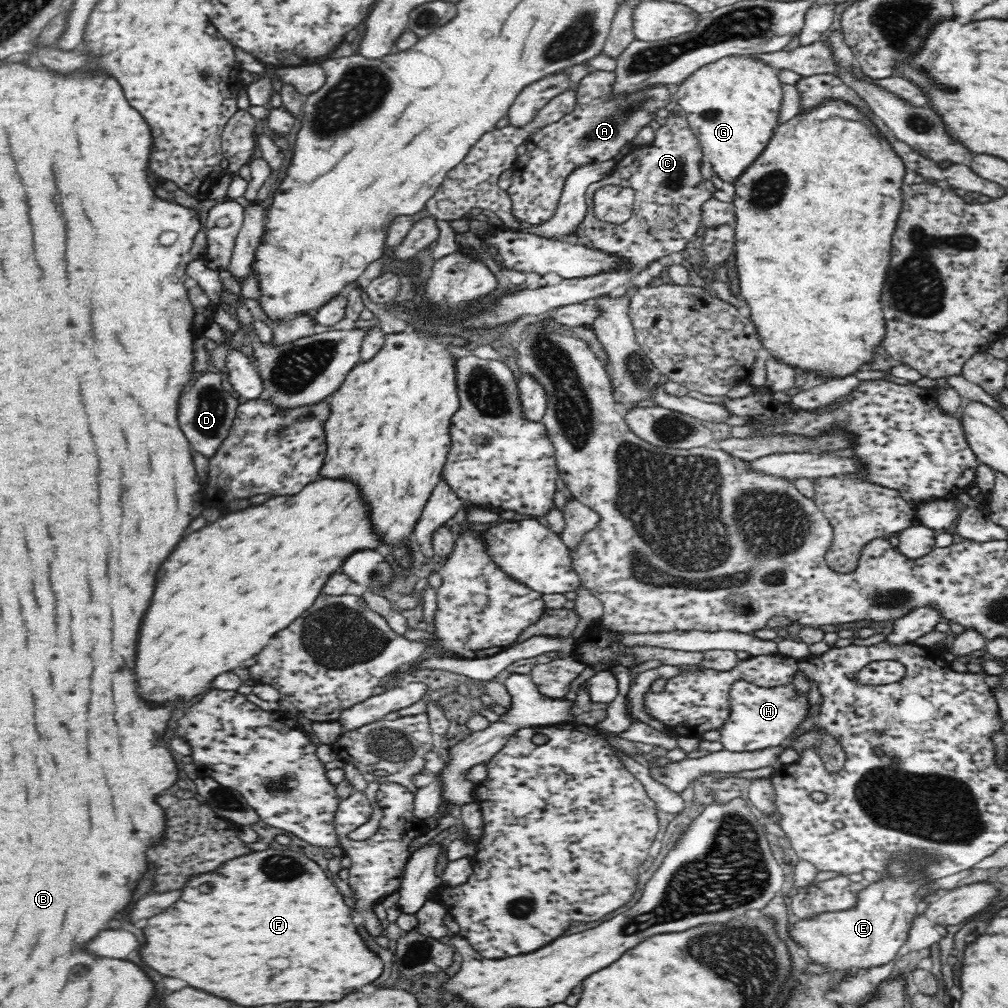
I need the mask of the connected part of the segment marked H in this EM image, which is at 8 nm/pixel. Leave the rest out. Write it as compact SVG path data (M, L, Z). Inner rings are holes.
M734 682L728 696L730 714L722 724L720 742L726 750L762 750L780 746L788 741L798 727L810 717L808 692L796 690L793 682L783 686L765 688L750 682Z

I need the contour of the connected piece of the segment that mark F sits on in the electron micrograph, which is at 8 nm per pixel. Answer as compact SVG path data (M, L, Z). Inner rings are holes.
M270 848L270 850L260 850L260 852L252 852L246 856L238 856L234 860L222 862L220 866L204 872L204 874L192 874L187 878L182 888L182 896L176 904L172 904L168 910L164 910L162 914L156 914L152 918L148 918L148 924L144 928L144 946L146 950L140 950L142 960L152 966L156 972L164 974L164 976L172 976L172 978L182 978L186 980L188 986L204 990L208 994L214 994L218 998L224 1000L232 1000L238 1006L264 1006L264 1004L282 1004L282 1002L290 1002L290 1000L304 1000L304 1002L336 1002L342 1000L346 994L360 990L362 986L370 984L372 980L376 980L382 974L382 960L370 952L364 944L364 940L356 934L356 926L352 924L350 918L350 908L344 906L342 894L334 883L330 882L330 878L326 877L324 870L304 854L294 850L284 850L284 848Z

